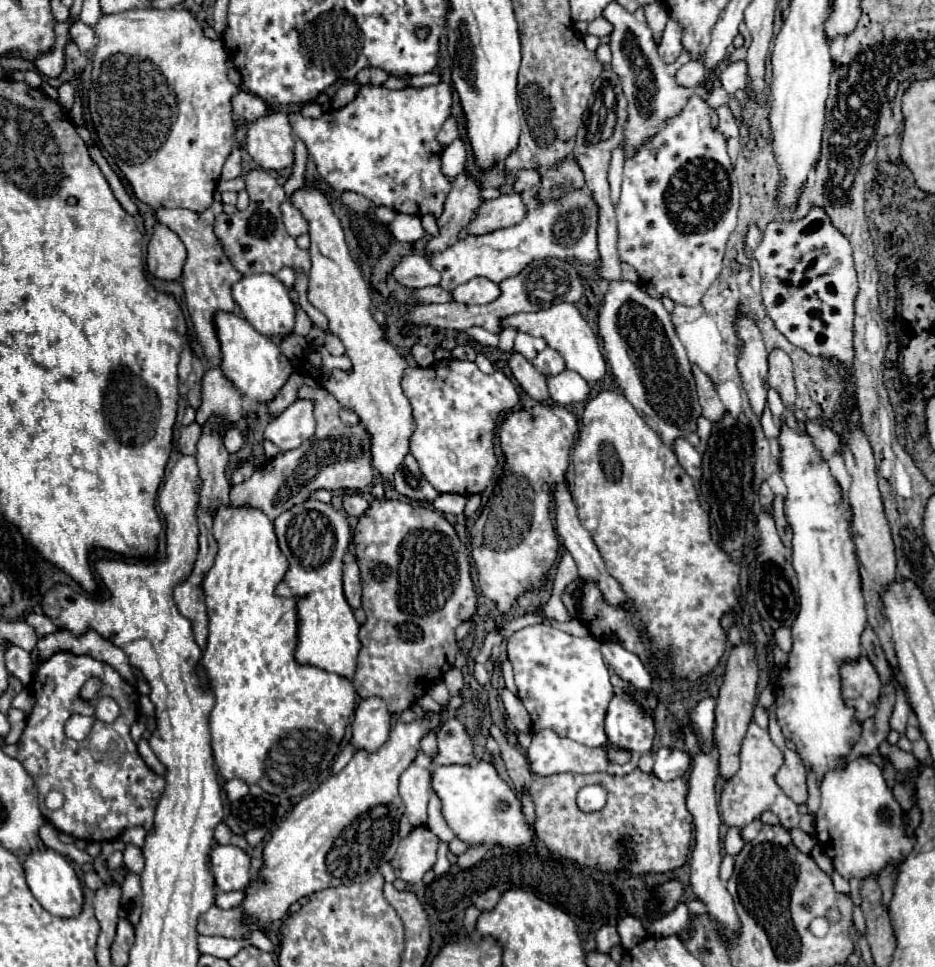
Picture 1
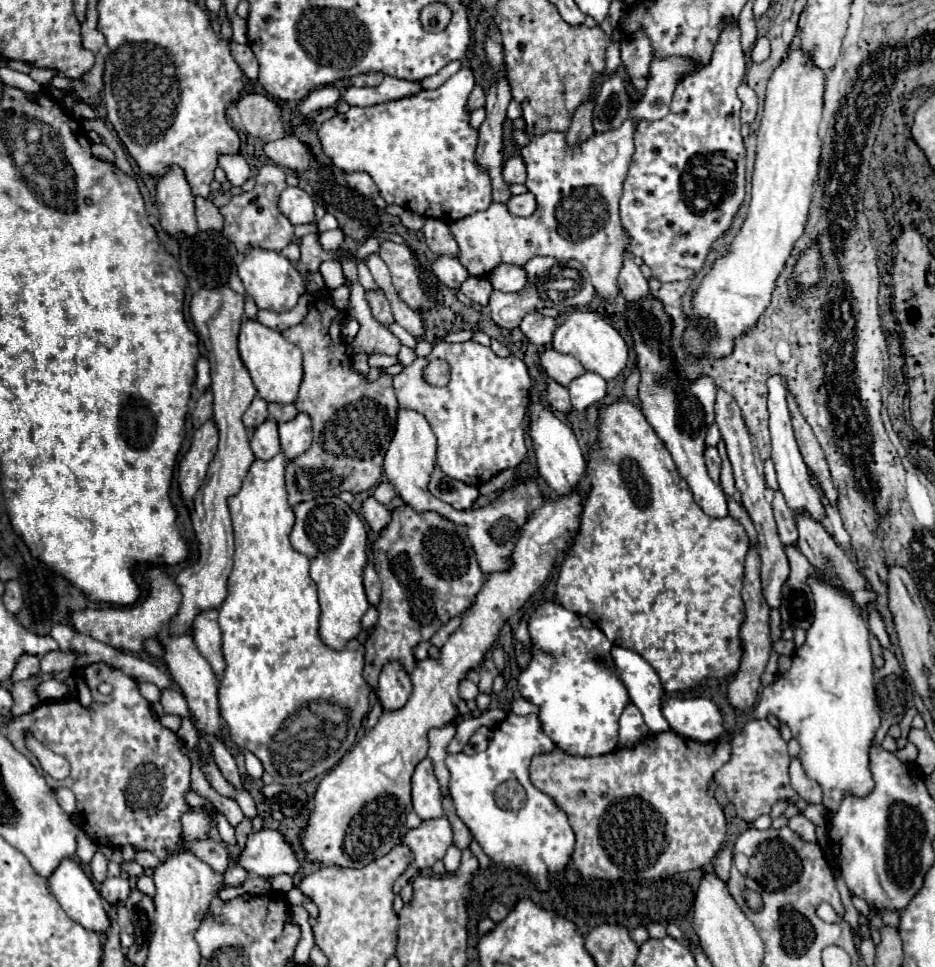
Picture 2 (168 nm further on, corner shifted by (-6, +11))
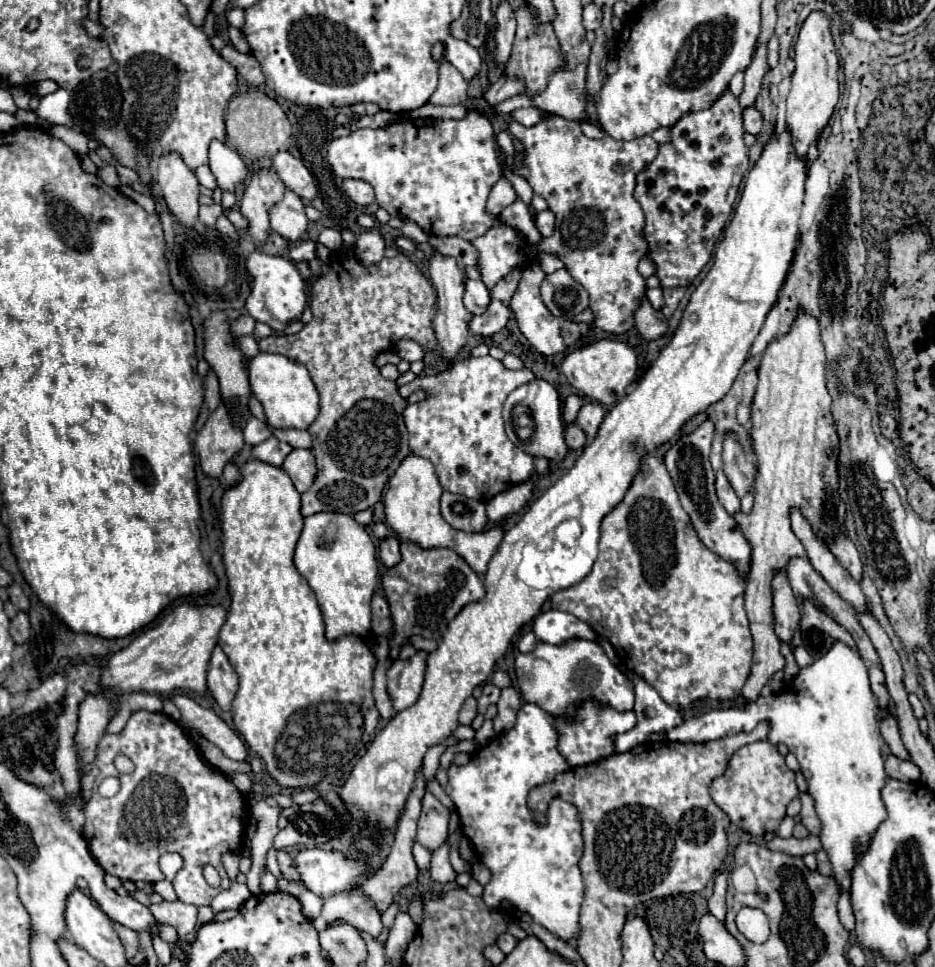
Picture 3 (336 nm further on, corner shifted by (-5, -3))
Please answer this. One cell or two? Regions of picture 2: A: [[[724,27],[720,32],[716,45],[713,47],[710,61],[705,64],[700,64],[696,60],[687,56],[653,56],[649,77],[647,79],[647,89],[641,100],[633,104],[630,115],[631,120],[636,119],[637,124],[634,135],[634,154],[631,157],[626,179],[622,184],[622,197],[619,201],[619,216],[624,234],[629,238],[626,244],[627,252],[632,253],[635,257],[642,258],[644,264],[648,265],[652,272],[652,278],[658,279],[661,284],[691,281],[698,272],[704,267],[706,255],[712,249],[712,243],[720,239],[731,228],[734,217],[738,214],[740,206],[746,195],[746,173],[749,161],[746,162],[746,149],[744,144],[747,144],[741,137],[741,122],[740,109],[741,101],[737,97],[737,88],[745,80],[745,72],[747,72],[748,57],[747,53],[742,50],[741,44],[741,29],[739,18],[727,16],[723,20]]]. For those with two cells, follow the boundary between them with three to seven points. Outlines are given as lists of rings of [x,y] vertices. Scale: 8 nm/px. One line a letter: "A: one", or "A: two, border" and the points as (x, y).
A: two, border (701, 65), (689, 72), (675, 86), (667, 112), (663, 116), (658, 119), (637, 120)

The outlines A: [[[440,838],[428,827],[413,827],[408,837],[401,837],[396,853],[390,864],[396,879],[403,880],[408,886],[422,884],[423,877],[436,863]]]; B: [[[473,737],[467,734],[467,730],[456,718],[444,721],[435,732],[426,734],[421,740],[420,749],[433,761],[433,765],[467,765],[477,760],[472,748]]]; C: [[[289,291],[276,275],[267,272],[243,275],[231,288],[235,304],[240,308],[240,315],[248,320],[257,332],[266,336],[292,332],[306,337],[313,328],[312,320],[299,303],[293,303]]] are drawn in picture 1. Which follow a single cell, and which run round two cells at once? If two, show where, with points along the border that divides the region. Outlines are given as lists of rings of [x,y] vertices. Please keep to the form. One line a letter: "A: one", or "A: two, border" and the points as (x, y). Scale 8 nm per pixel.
A: one
B: two, border (436, 731), (438, 751), (432, 760)
C: two, border (295, 303), (294, 317), (292, 331)

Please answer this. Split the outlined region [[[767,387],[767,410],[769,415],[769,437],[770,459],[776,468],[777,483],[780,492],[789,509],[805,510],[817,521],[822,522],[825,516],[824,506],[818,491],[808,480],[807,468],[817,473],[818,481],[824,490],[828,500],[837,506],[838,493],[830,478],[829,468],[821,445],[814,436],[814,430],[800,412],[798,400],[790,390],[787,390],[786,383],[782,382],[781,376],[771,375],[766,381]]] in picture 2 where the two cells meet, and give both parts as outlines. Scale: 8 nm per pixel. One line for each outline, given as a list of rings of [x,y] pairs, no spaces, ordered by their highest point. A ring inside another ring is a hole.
[[[771,375],[766,381],[767,387],[767,410],[769,415],[769,437],[770,459],[774,462],[776,468],[777,483],[780,492],[788,505],[789,509],[805,510],[817,521],[822,522],[825,516],[824,506],[820,499],[818,491],[811,485],[808,480],[807,466],[803,460],[796,437],[794,435],[791,416],[786,401],[786,383],[782,382],[781,376]]]
[[[790,390],[786,392],[786,401],[800,454],[806,466],[817,473],[818,481],[828,500],[837,506],[838,493],[833,486],[823,449],[814,436],[814,430],[800,412],[798,400]]]

